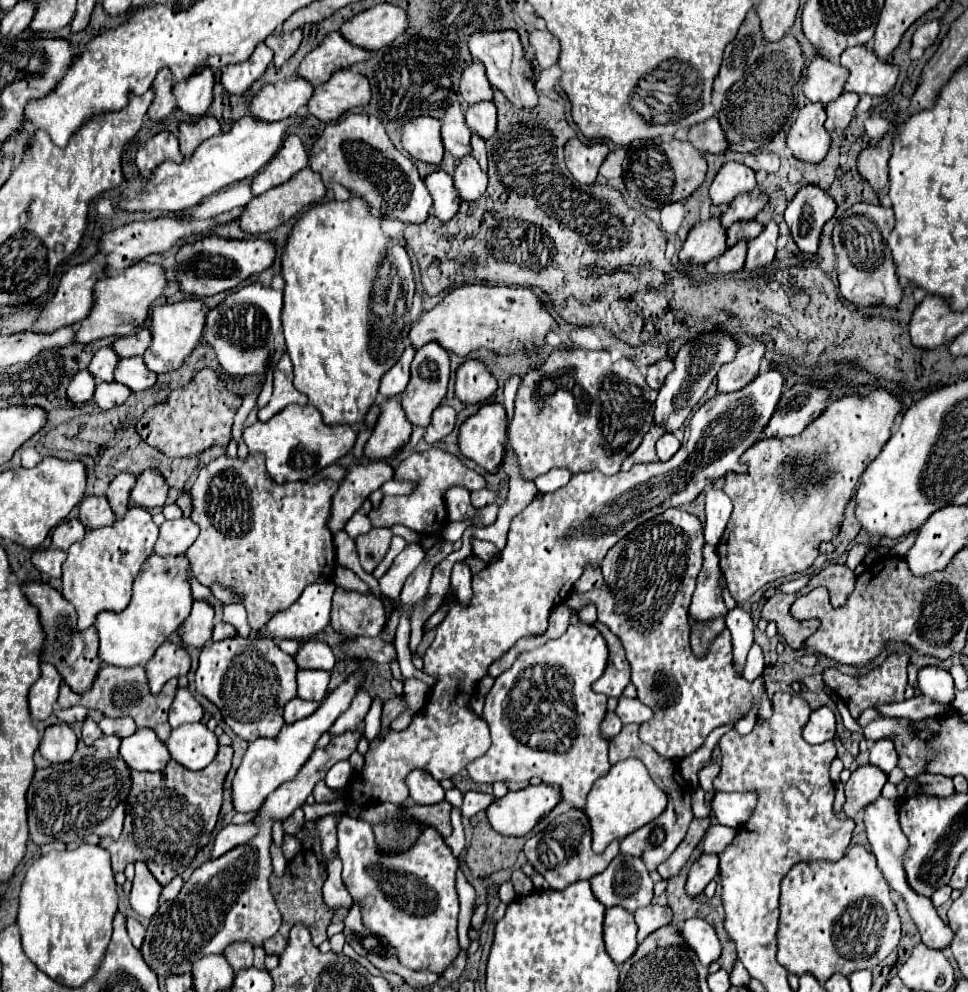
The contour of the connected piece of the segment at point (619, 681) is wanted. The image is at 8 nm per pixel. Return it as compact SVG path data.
M596 622L594 624L600 634L604 636L606 644L608 644L608 664L606 664L606 670L604 674L592 684L592 690L594 692L600 692L604 696L614 696L614 698L620 698L622 696L622 690L626 688L626 684L630 682L630 668L626 664L626 656L624 656L624 648L620 644L620 638L614 636L608 628L604 628L604 624Z

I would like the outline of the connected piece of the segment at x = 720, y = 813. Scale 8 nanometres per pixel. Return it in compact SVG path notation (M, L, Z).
M716 792L712 798L712 814L718 824L740 828L744 820L752 814L752 808L756 806L756 796L752 794L740 794L740 792Z

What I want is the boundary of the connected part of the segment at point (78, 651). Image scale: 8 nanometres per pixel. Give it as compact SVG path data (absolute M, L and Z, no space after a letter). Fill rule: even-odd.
M26 582L22 584L22 592L38 608L40 624L46 634L40 660L54 664L62 676L62 682L66 682L72 692L86 692L100 668L100 660L96 660L96 628L90 626L86 630L78 630L74 606L68 604L68 600L58 590L44 582Z

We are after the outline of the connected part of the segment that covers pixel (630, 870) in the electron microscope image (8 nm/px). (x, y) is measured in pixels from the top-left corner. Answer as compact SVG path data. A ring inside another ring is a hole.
M618 854L604 872L590 878L590 886L604 906L622 906L628 912L648 906L654 898L654 882L636 856Z

